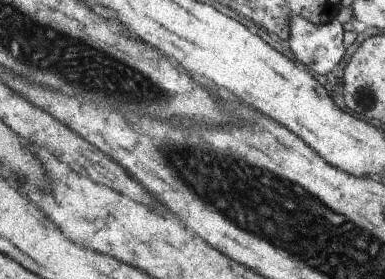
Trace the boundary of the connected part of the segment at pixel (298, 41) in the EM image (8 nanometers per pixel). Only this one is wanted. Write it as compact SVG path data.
M307 18L290 19L290 36L287 47L295 59L319 75L331 73L345 55L343 24L336 18L326 24L312 24Z

